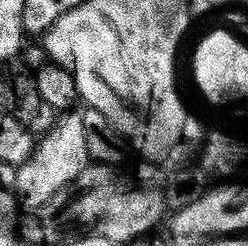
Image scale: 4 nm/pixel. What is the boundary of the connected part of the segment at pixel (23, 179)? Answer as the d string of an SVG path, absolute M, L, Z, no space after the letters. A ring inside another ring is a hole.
M76 111L61 112L47 133L35 142L32 156L16 166L17 202L28 211L42 207L42 203L54 199L54 195L58 195L58 191L69 185L89 164L81 114Z

